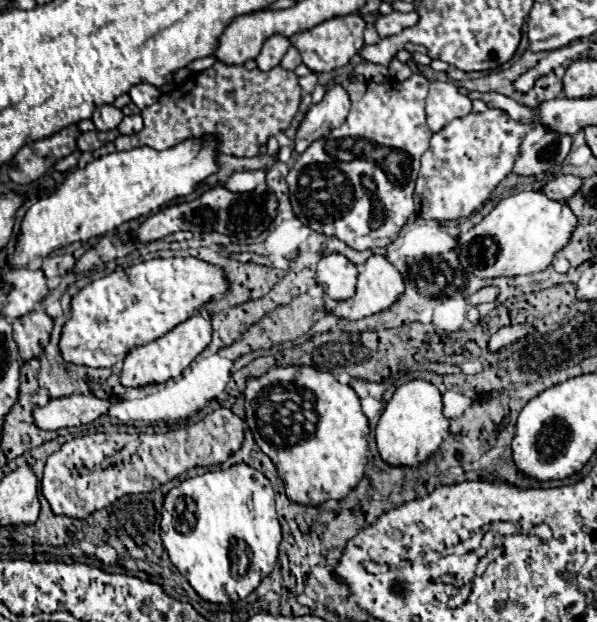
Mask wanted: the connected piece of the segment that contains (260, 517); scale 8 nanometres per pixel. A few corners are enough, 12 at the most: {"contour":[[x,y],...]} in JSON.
{"contour":[[248,464],[172,488],[160,536],[202,600],[274,570],[272,484]]}

